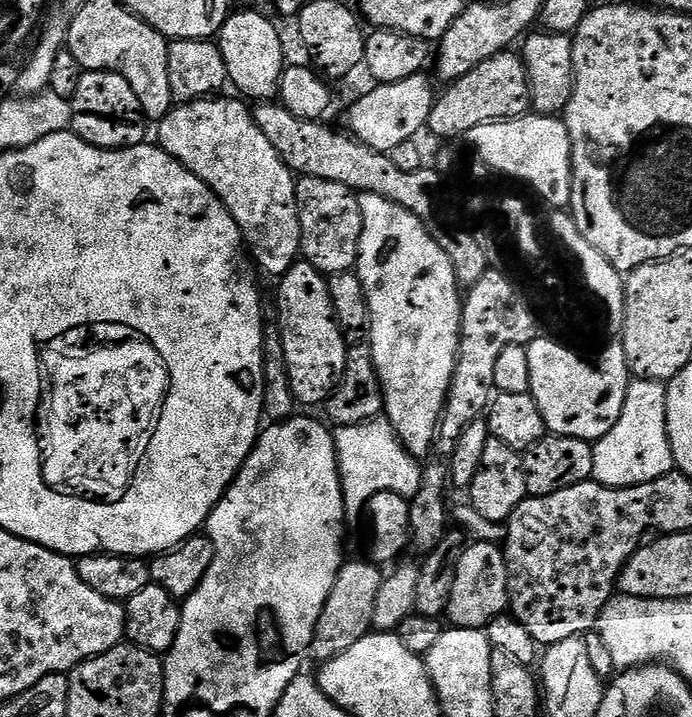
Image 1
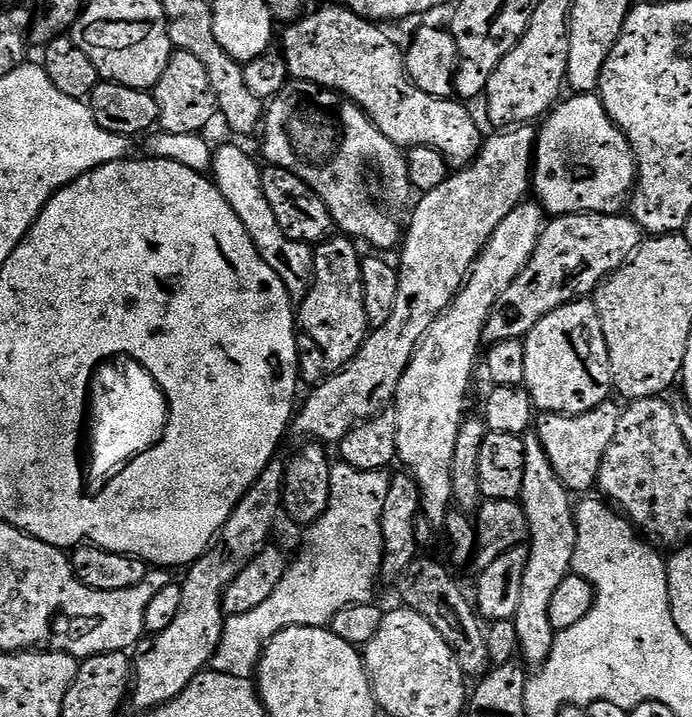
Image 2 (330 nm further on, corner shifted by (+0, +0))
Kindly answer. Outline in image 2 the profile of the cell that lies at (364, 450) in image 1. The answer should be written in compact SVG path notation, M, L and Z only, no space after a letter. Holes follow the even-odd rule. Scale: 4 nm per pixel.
M343 462L333 463L328 509L305 531L308 545L297 560L295 557L291 561L270 598L250 612L225 619L218 650L212 655L211 671L249 680L259 667L264 645L282 630L327 627L338 610L351 604L373 603L372 595L376 592L376 580L381 579L380 567L384 561L380 523L389 479L387 471L367 472L354 470L354 466Z

